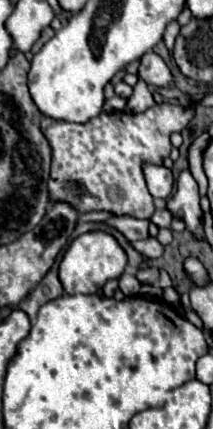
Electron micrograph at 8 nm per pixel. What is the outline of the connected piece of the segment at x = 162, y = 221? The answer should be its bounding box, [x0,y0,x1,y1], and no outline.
[150,203,172,227]

